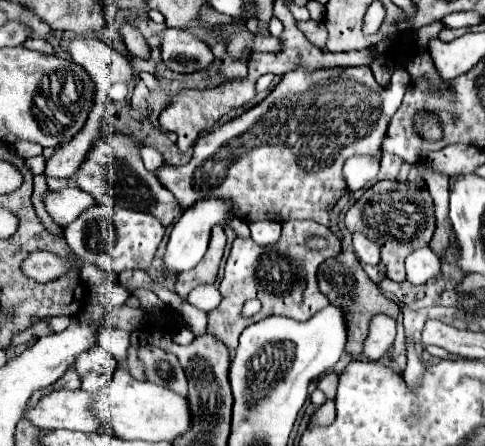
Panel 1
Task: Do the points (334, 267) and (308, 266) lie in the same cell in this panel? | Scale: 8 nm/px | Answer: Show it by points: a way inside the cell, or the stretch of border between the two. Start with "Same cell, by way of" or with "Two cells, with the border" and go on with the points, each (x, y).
Two cells, with the border (331, 303), (320, 292), (318, 268), (322, 265), (322, 262), (325, 262), (328, 258), (338, 256), (343, 251)

